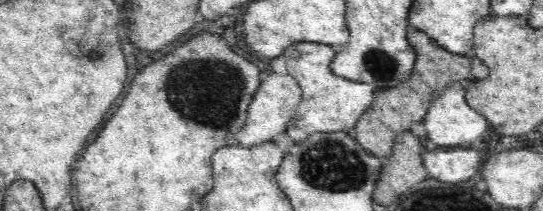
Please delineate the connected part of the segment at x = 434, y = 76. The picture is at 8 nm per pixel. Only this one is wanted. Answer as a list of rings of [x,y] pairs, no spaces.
[[[412,25],[408,27],[408,36],[410,46],[418,55],[412,75],[403,81],[403,85],[385,90],[376,89],[370,109],[354,126],[354,139],[378,158],[388,159],[392,155],[397,135],[410,130],[414,124],[423,123],[432,102],[442,96],[450,82],[484,79],[488,75],[488,67],[478,57],[472,59],[465,54],[450,53]]]

